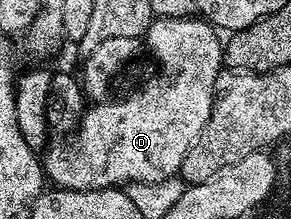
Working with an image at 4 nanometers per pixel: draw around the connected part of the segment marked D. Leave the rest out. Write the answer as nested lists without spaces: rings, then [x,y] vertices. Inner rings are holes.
[[[156,18],[148,27],[147,40],[153,58],[160,63],[160,73],[145,88],[130,93],[125,100],[112,98],[107,102],[93,103],[80,119],[74,135],[68,138],[73,140],[65,144],[52,142],[47,145],[42,156],[42,167],[45,177],[51,183],[53,180],[56,188],[85,192],[99,188],[120,188],[132,183],[160,184],[179,173],[186,154],[190,154],[196,145],[196,139],[202,134],[212,113],[216,79],[225,67],[222,36],[203,18]]]

